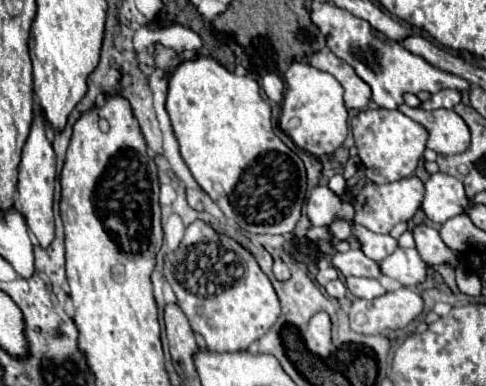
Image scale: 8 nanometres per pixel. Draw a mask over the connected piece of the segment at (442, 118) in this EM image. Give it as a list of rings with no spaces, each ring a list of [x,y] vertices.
[[[404,103],[398,109],[428,129],[430,133],[428,143],[426,143],[428,149],[442,155],[456,155],[468,149],[470,145],[468,125],[452,109],[424,111],[424,109],[412,109]]]

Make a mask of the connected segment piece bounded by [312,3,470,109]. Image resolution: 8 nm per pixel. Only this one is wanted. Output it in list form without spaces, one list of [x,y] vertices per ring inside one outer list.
[[[324,3],[320,9],[312,11],[312,23],[322,31],[330,51],[354,67],[358,77],[362,77],[372,89],[372,101],[384,109],[396,109],[402,103],[404,93],[438,93],[440,89],[468,91],[470,83],[464,77],[452,75],[448,71],[428,65],[422,57],[406,51],[398,41],[390,41],[384,33],[376,31],[368,21],[340,9],[332,3]]]

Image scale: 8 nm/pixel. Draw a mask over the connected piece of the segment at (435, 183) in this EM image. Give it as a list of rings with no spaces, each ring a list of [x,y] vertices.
[[[446,173],[430,175],[430,179],[426,181],[426,195],[422,201],[422,209],[430,221],[442,225],[450,217],[464,213],[466,205],[468,197],[464,193],[462,181]]]

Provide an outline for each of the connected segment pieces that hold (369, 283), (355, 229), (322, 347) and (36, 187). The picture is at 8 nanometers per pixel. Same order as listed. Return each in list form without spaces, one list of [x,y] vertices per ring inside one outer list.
[[[346,277],[346,287],[350,289],[352,295],[362,297],[362,299],[376,299],[386,289],[380,285],[378,279],[366,279],[366,277]]]
[[[352,225],[352,235],[360,239],[364,255],[370,257],[370,259],[374,259],[374,261],[386,259],[398,247],[398,239],[394,239],[392,235],[372,233],[372,231],[368,231],[362,225]]]
[[[314,313],[308,321],[308,329],[304,333],[306,345],[312,353],[318,353],[320,357],[330,355],[330,317],[328,313]]]
[[[34,111],[34,121],[30,127],[30,135],[26,139],[26,145],[22,149],[22,161],[18,165],[18,199],[16,207],[26,217],[28,227],[36,235],[40,247],[48,247],[54,239],[54,213],[52,213],[52,201],[54,201],[54,181],[56,181],[56,153],[46,139],[46,123],[42,117],[42,111]]]

